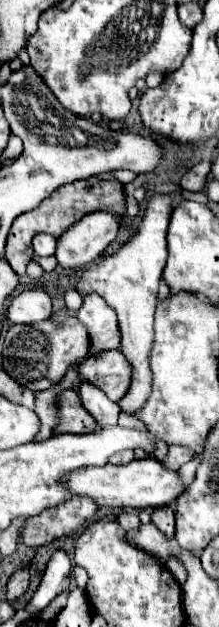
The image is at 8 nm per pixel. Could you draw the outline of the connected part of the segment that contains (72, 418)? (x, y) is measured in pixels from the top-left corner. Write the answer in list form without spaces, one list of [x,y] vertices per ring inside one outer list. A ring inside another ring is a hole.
[[[64,391],[60,395],[60,423],[54,433],[92,433],[98,429],[96,419],[82,407],[76,391]]]

